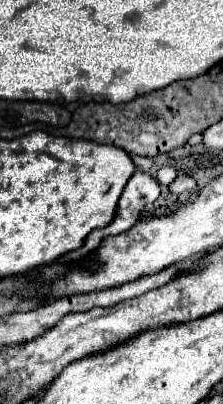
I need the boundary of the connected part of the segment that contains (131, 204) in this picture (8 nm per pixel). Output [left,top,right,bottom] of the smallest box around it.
[56,170,159,263]

